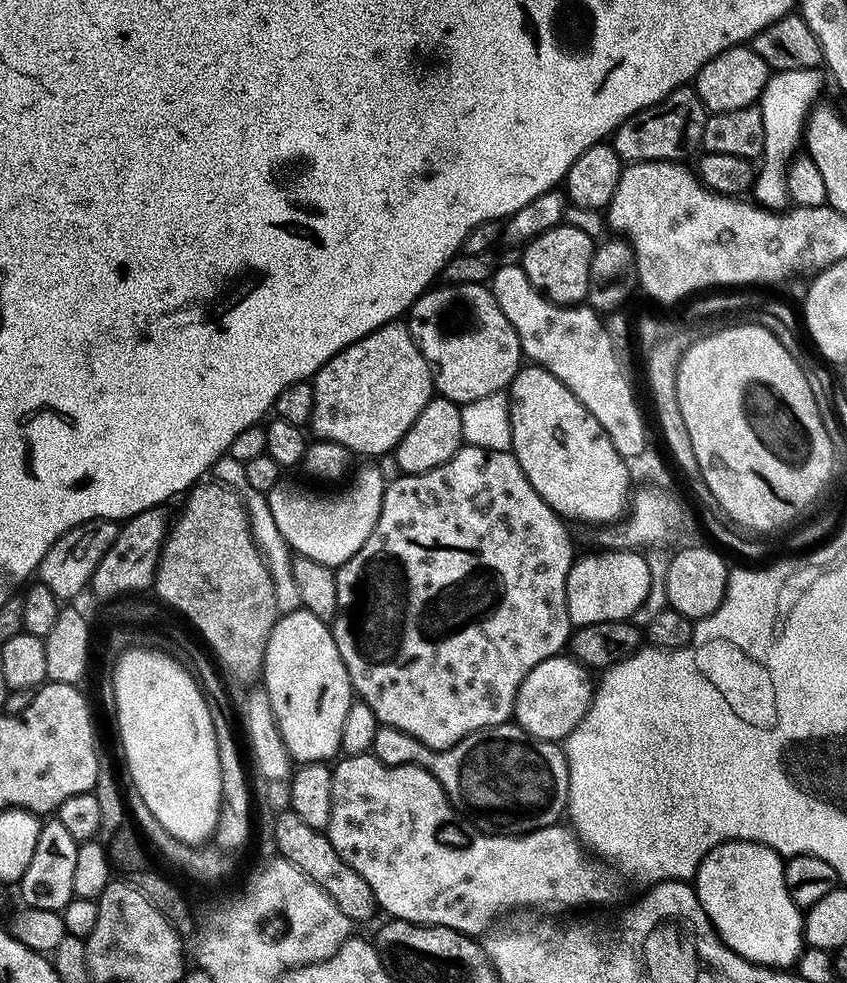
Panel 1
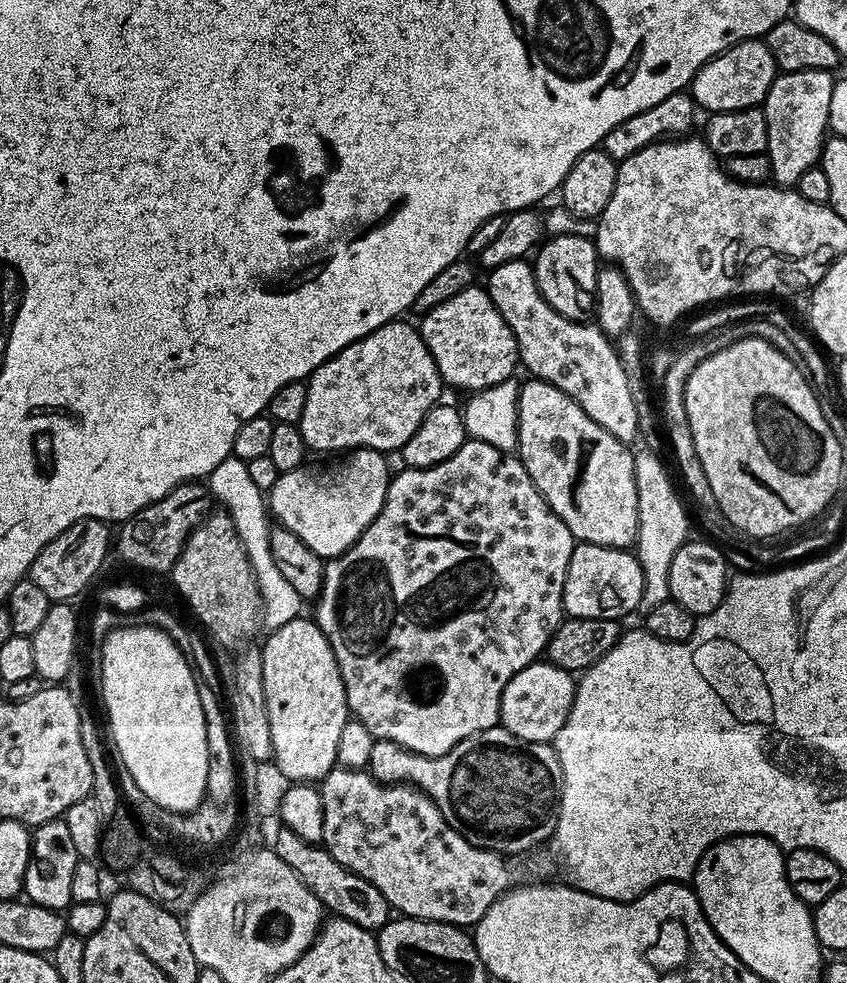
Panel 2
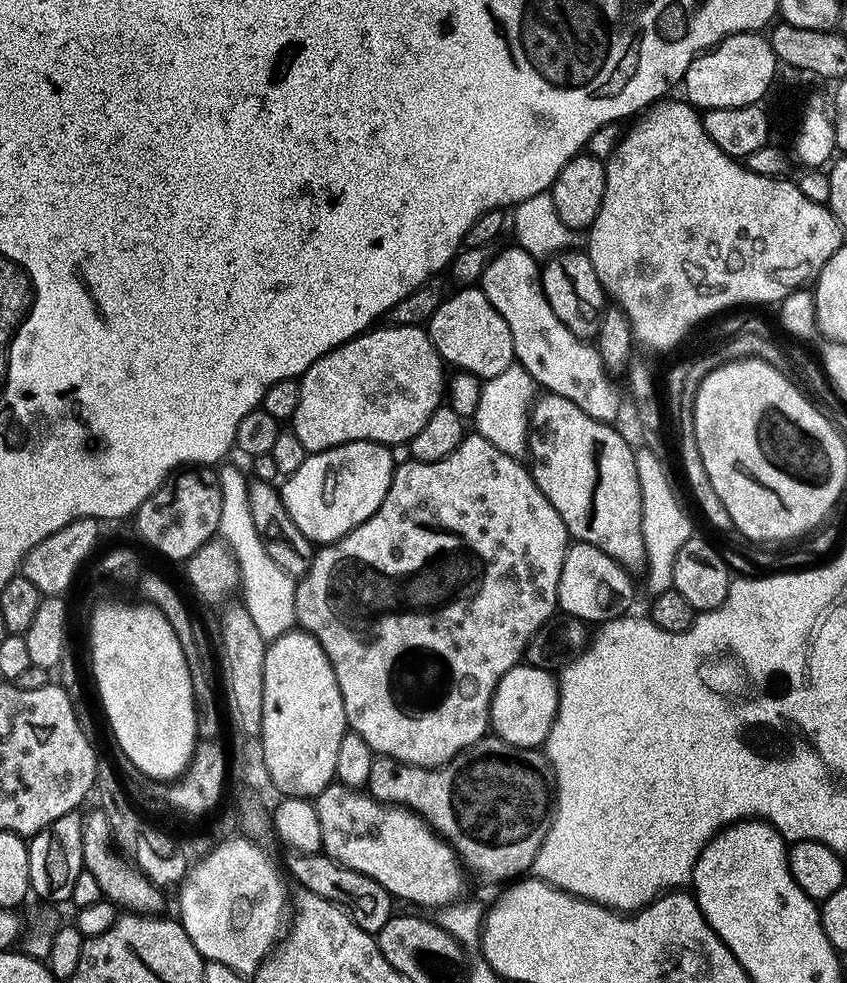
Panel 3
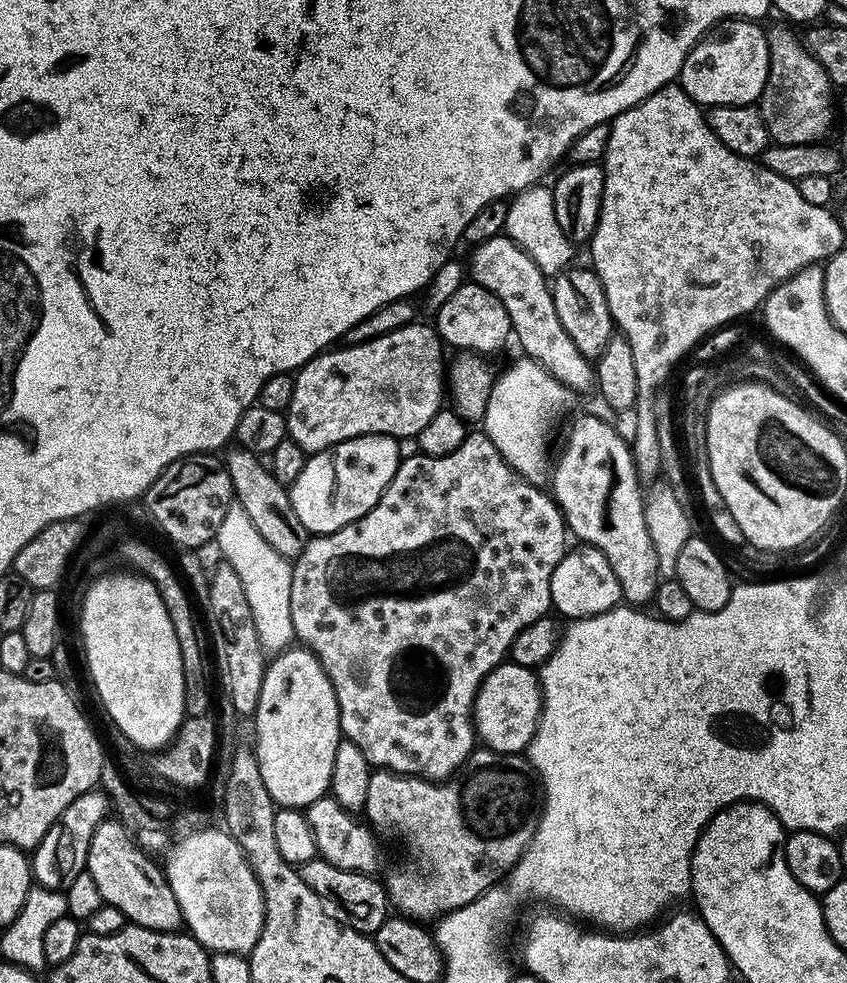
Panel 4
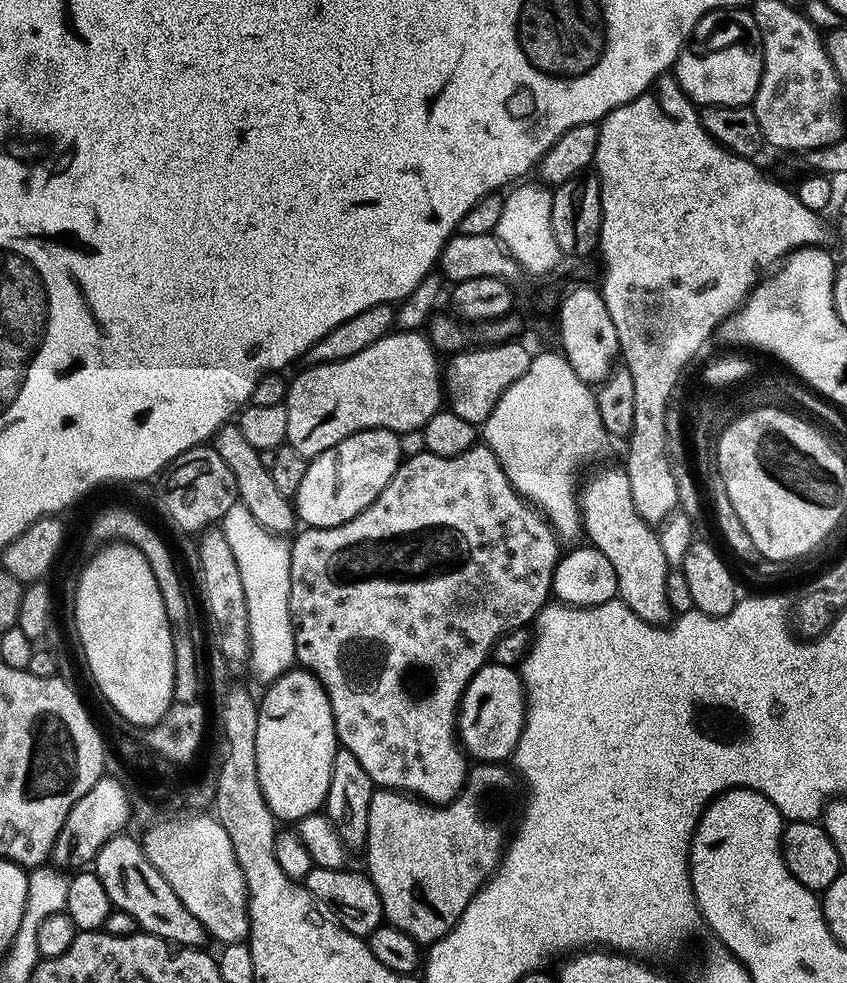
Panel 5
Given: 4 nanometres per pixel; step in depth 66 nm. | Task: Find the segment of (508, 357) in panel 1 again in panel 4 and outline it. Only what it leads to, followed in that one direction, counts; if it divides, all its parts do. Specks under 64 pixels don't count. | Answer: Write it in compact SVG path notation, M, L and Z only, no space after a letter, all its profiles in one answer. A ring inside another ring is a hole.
M471 282L463 283L446 299L434 315L434 327L449 349L456 348L454 350L461 353L477 353L484 358L498 351L512 336L512 323L506 306L502 306L493 292Z

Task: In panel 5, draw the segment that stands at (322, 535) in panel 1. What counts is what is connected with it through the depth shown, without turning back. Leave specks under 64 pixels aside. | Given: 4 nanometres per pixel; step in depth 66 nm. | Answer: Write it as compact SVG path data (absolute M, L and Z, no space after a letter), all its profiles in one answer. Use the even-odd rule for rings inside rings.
M368 428L365 432L356 432L347 436L338 447L326 450L321 456L308 461L306 478L302 478L302 486L298 486L298 494L294 497L296 515L309 528L333 528L342 522L350 522L366 506L382 494L382 490L392 480L392 475L402 463L400 456L401 437L385 428Z

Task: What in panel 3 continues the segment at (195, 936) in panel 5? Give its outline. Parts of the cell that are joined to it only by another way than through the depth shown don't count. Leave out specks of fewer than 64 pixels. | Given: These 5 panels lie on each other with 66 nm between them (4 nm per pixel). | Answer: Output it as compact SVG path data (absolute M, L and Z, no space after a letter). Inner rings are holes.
M104 811L94 812L83 817L82 826L82 858L84 859L83 871L94 874L101 893L113 904L132 914L146 916L160 916L164 908L165 889L155 884L150 877L131 863L129 865L119 856L114 847L110 822Z

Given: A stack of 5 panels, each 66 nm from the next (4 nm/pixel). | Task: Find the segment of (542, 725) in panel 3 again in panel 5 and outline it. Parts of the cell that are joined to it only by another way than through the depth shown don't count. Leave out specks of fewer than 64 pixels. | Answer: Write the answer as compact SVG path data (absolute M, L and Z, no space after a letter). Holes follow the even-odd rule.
M497 662L483 664L472 676L458 713L458 740L476 762L504 762L515 753L524 729L526 697L521 673Z

